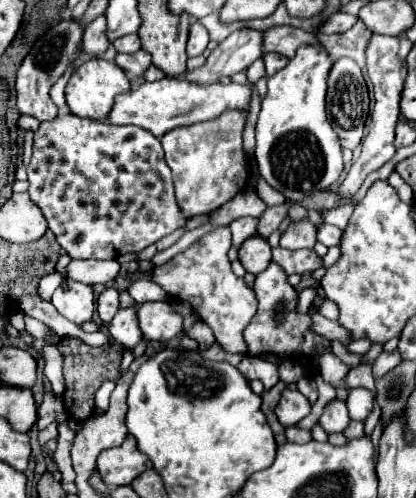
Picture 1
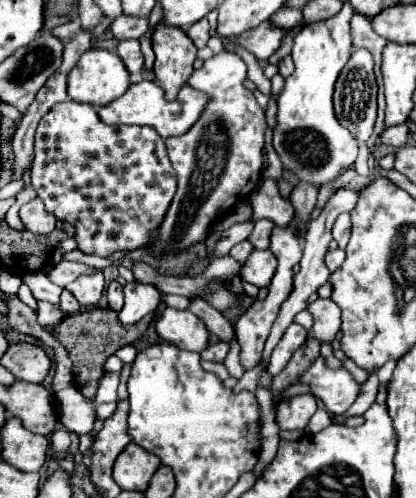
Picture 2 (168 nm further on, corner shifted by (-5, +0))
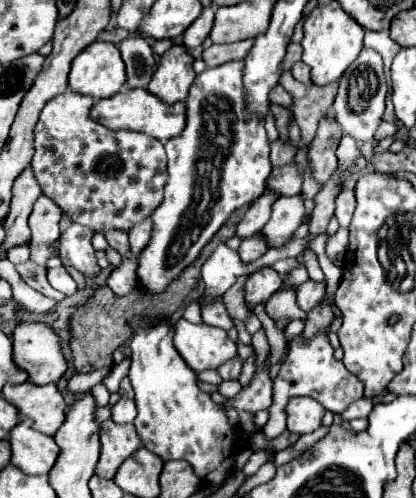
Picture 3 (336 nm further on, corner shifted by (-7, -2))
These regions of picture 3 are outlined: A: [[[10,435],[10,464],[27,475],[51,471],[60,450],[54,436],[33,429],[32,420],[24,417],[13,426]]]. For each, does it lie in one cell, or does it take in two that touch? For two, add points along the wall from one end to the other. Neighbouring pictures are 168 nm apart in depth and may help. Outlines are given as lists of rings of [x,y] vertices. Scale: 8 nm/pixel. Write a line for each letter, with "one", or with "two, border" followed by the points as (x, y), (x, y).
A: one

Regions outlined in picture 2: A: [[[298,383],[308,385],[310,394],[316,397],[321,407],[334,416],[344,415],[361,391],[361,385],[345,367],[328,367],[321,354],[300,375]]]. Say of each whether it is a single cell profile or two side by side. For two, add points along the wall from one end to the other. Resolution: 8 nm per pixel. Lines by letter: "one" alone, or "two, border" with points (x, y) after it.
A: one

